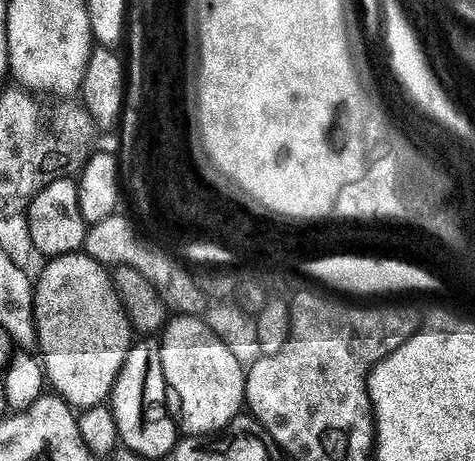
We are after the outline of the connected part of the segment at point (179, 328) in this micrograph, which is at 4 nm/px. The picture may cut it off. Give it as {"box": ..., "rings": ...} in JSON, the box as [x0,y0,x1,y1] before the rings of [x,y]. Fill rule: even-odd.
{"box":[159,316,247,436],"rings":[[[175,316],[175,317],[179,317],[179,318],[174,319],[174,317],[172,317],[170,321],[166,323],[165,329],[162,331],[161,334],[161,345],[159,348],[159,356],[160,356],[160,362],[163,365],[163,378],[167,382],[168,391],[170,391],[170,393],[173,395],[174,401],[175,398],[177,401],[179,401],[179,410],[181,413],[183,413],[183,422],[181,418],[182,429],[184,426],[184,428],[188,430],[188,432],[186,433],[191,436],[200,436],[199,434],[213,434],[212,436],[218,435],[220,432],[223,432],[223,431],[218,432],[218,430],[225,429],[226,426],[229,425],[230,422],[233,421],[234,418],[238,416],[239,409],[241,411],[244,409],[245,393],[247,390],[247,375],[245,373],[245,366],[242,366],[242,364],[239,363],[239,360],[235,356],[234,352],[231,351],[230,348],[226,346],[228,345],[228,343],[216,337],[216,334],[214,333],[214,331],[210,329],[206,321],[199,319],[198,322],[197,319],[193,318],[195,316]]]}

